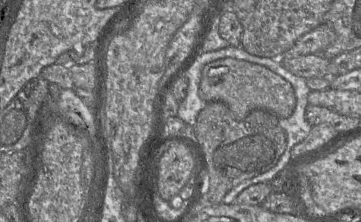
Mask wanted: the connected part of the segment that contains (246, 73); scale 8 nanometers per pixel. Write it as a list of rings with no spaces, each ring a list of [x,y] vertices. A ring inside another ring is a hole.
[[[234,58],[218,59],[203,67],[199,95],[205,102],[225,103],[237,120],[259,109],[288,118],[296,107],[296,95],[287,80],[262,65]]]

